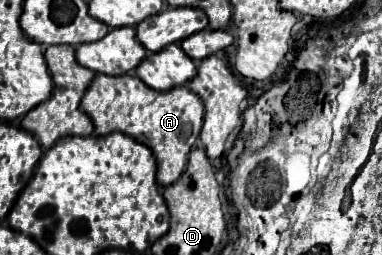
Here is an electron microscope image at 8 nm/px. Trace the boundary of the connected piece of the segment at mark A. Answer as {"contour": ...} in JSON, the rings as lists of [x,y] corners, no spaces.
{"contour":[[[98,74],[82,98],[82,110],[92,118],[98,136],[122,132],[122,134],[136,138],[138,142],[144,142],[156,154],[156,162],[158,162],[156,180],[160,186],[168,186],[168,184],[176,182],[180,178],[180,174],[184,172],[184,168],[188,164],[188,154],[190,154],[192,146],[196,144],[196,138],[202,128],[202,118],[204,118],[204,104],[200,100],[200,96],[194,94],[190,88],[176,86],[176,90],[168,90],[168,92],[160,94],[160,92],[144,86],[144,82],[140,82],[138,76],[130,76],[130,74],[124,74],[124,76],[104,76],[104,74],[100,76]]]}

